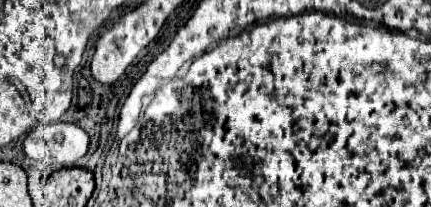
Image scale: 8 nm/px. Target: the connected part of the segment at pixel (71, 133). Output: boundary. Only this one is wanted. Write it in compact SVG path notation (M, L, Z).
M48 123L36 127L24 139L24 153L46 165L72 167L88 151L90 137L74 123Z

